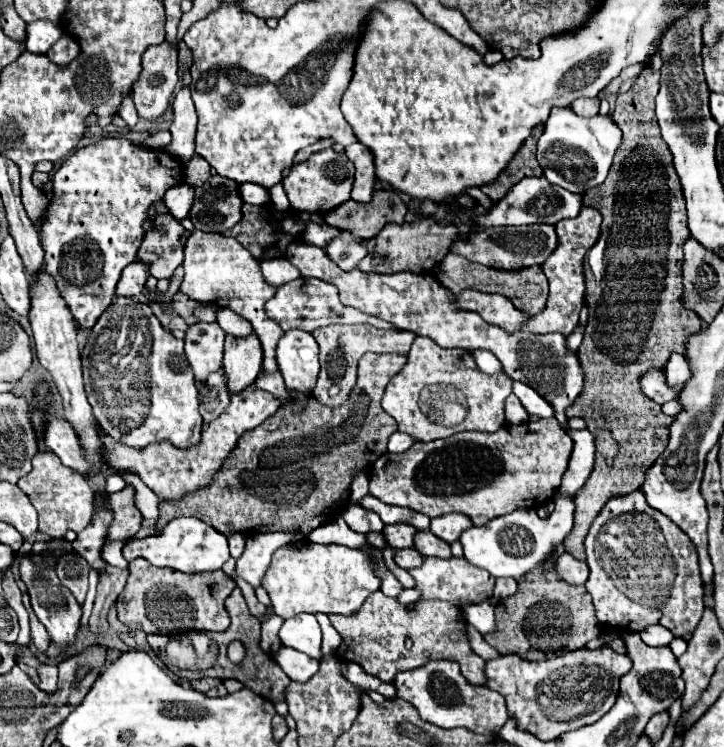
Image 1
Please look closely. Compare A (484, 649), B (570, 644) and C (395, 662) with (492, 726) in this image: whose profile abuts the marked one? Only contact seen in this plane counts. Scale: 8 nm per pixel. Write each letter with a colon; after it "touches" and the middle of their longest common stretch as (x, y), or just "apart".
A: apart
B: apart
C: touches (442, 658)

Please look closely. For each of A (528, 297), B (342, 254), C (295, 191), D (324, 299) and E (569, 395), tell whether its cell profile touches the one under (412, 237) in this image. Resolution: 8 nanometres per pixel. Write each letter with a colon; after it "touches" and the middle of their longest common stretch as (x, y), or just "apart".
A: touches (443, 259)
B: touches (365, 255)
C: apart
D: apart
E: touches (392, 272)

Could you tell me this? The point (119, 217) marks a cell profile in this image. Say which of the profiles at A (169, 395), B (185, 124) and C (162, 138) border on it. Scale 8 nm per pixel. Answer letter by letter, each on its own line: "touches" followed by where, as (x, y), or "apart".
A: touches (101, 313)
B: touches (174, 156)
C: touches (153, 148)

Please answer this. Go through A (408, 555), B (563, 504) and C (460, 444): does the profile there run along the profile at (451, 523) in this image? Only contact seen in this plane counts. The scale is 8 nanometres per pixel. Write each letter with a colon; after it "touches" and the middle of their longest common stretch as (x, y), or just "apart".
A: apart
B: touches (463, 531)
C: touches (456, 512)

